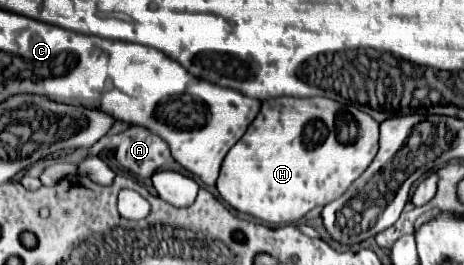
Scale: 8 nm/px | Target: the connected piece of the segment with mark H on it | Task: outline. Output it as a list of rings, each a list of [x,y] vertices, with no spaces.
[[[276,97],[276,101],[262,101],[244,137],[224,157],[216,189],[240,213],[264,223],[296,223],[314,207],[324,207],[338,199],[368,169],[378,153],[378,137],[378,123],[368,113],[328,97]]]

